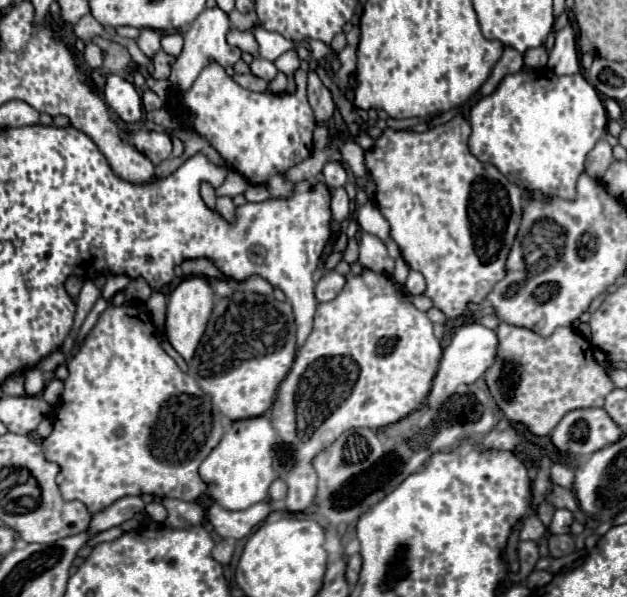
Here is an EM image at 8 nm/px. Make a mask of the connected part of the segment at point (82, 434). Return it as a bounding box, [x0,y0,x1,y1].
[43,305,223,515]

